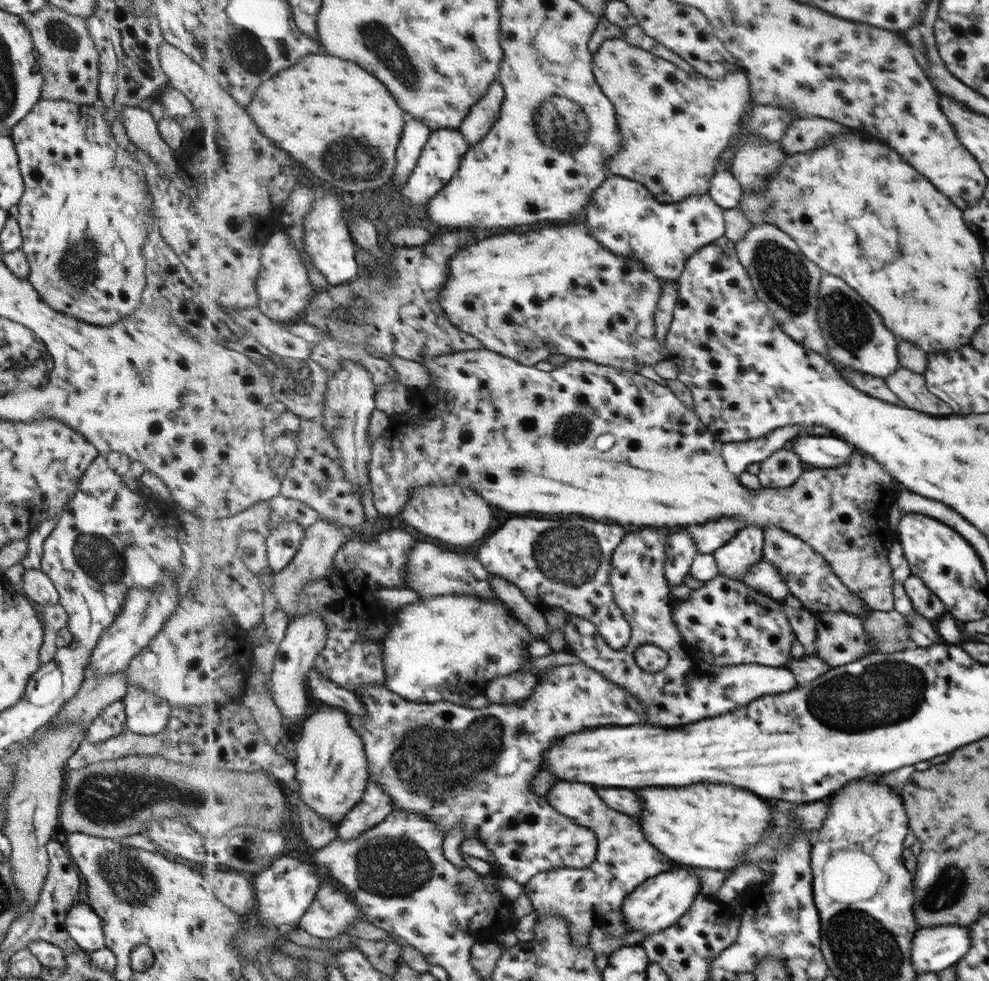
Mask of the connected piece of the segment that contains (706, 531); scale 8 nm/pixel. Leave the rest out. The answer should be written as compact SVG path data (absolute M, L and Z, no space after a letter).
M725 518L704 525L689 526L685 529L695 539L700 554L714 554L725 546L746 524L734 518Z

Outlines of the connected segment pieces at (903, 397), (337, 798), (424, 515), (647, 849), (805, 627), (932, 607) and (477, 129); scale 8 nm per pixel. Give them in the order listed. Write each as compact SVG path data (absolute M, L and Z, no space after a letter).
M901 367L884 380L888 388L896 393L899 403L907 408L923 412L930 417L945 417L952 413L948 404L927 390L922 374Z
M325 704L312 714L296 744L299 794L323 820L337 826L361 802L370 782L370 764L364 738L353 728L345 710Z
M434 484L415 489L401 516L405 522L409 522L409 526L417 528L419 532L463 550L471 550L488 538L493 524L493 512L489 503L478 492L461 485Z
M557 781L548 793L547 799L557 812L563 816L569 816L577 824L593 829L598 838L598 855L592 866L587 868L556 868L536 874L527 884L527 893L534 904L537 914L561 915L569 921L569 936L571 942L578 947L589 947L591 932L594 928L593 920L601 917L608 910L622 910L622 904L629 895L643 883L655 876L663 874L672 868L673 860L667 854L663 854L658 848L648 841L644 829L639 826L639 819L633 815L623 814L610 806L599 797L600 788L597 784L585 784L584 782Z
M789 595L782 599L782 607L797 638L804 644L806 654L814 655L817 652L815 646L818 631L816 627L817 615L809 610L795 595Z
M910 574L902 582L902 587L907 598L911 601L914 612L918 615L932 621L937 620L943 614L944 603L920 577Z
M497 80L489 87L484 98L471 107L470 113L461 123L460 131L466 136L470 146L480 143L499 120L505 100L504 85Z

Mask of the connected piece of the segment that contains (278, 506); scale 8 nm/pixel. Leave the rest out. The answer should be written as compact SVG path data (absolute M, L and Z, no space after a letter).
M282 494L269 500L272 506L272 522L269 526L276 527L283 521L299 521L305 528L309 528L322 518L318 510L312 509L300 500L290 499Z

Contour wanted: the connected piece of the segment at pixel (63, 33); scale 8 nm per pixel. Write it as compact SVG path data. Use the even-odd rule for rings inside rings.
M43 6L21 16L28 28L42 72L41 99L64 100L76 105L96 105L98 98L98 52L88 33L86 18L71 16L64 10Z

